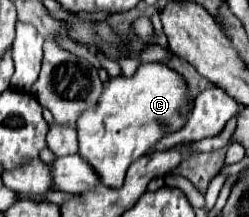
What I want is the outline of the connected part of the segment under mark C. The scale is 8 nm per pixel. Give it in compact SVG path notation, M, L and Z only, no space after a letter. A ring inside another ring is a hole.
M144 63L136 69L136 73L132 77L118 75L118 77L110 79L110 83L106 85L106 89L98 101L98 107L80 115L80 119L78 119L78 141L80 141L78 153L96 169L96 173L100 175L100 179L106 187L118 189L124 183L124 175L126 175L128 167L138 157L142 157L148 149L152 149L162 137L182 129L182 125L186 123L186 117L190 117L190 111L186 111L186 113L182 111L184 107L192 107L192 97L190 97L186 79L178 71L166 67L164 63Z

